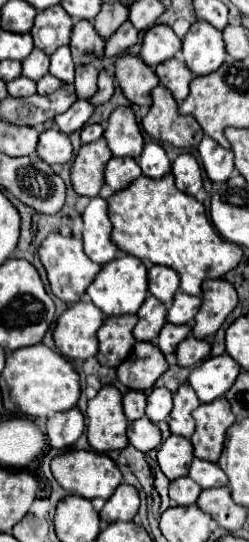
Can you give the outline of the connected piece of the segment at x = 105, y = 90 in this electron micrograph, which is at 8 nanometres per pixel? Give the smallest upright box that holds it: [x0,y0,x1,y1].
[90,72,114,106]

